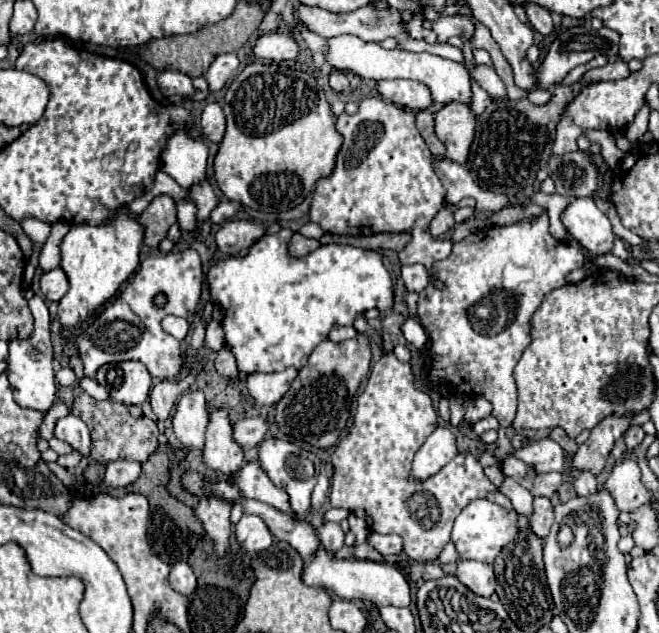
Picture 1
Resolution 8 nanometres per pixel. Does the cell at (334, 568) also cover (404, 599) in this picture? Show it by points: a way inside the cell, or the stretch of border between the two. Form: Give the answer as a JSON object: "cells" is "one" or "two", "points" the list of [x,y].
{"cells":"one","points":[[396,596]]}

